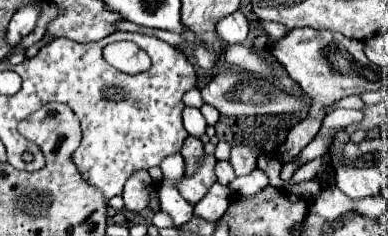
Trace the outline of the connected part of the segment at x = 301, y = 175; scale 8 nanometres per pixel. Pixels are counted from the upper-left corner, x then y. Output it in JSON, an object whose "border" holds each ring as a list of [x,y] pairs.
{"border":[[[315,159],[315,161],[311,161],[311,163],[299,167],[299,169],[295,171],[295,175],[291,177],[289,183],[295,185],[295,183],[301,183],[301,181],[309,181],[309,179],[313,179],[315,173],[319,171],[319,167],[321,167],[321,159]]]}

